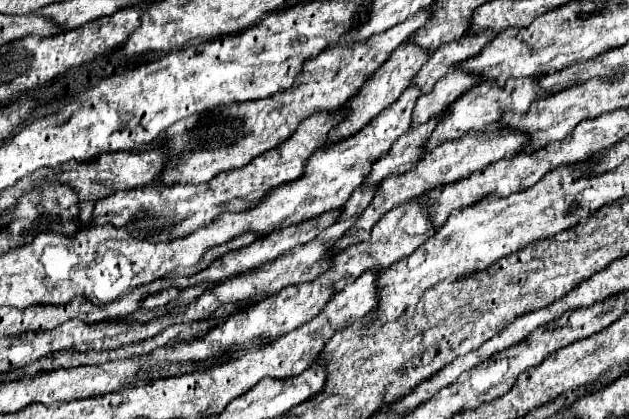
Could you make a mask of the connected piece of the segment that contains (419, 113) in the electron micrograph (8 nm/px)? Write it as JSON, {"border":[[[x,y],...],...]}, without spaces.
{"border":[[[452,71],[444,75],[428,95],[422,95],[418,99],[414,107],[414,119],[410,131],[414,127],[420,127],[420,123],[428,123],[436,115],[440,115],[450,101],[454,101],[460,93],[464,93],[472,85],[476,85],[476,77],[468,75],[466,71]]]}

